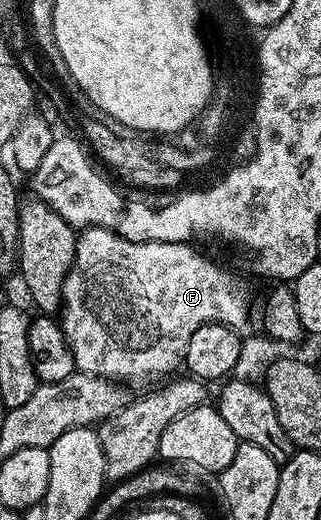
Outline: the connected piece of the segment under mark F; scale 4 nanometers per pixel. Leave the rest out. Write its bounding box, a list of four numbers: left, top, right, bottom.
[59,228,249,382]

